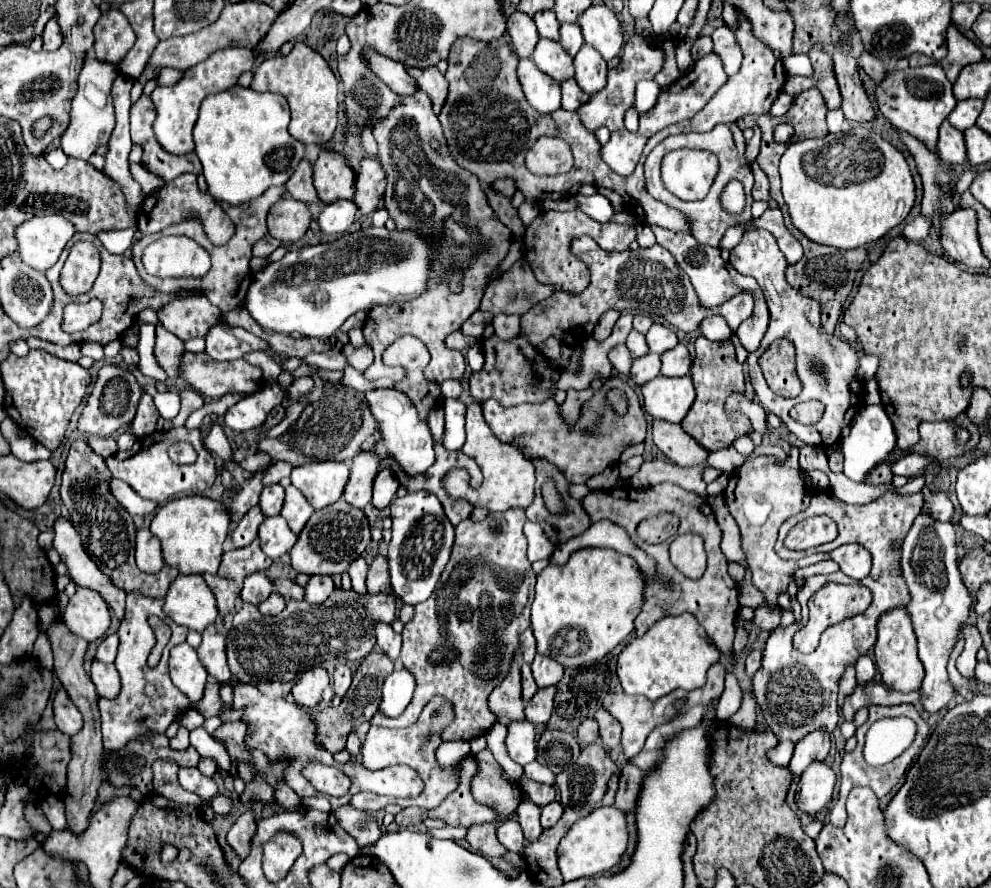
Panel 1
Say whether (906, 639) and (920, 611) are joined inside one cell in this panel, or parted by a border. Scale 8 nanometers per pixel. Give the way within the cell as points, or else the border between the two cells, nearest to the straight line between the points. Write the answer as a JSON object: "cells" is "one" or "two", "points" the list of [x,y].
{"cells":"two","points":[[906,607],[906,610],[908,610],[909,615],[912,617],[913,629],[917,636],[918,658],[925,670],[925,676],[919,691]]}

